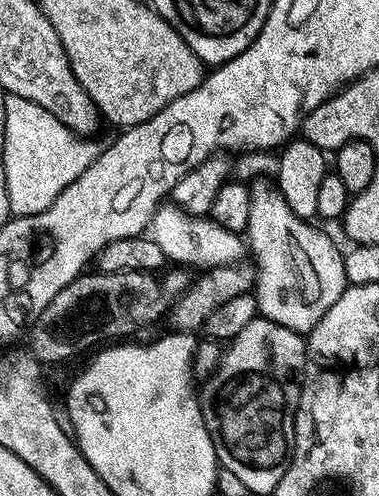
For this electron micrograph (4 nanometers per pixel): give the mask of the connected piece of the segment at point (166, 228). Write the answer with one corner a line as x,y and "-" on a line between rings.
164,204
156,210
149,227
151,241
161,248
164,259
171,258
183,268
210,268
213,266
231,266
240,261
245,254
245,242
240,235
221,228
207,216
188,214
174,204

